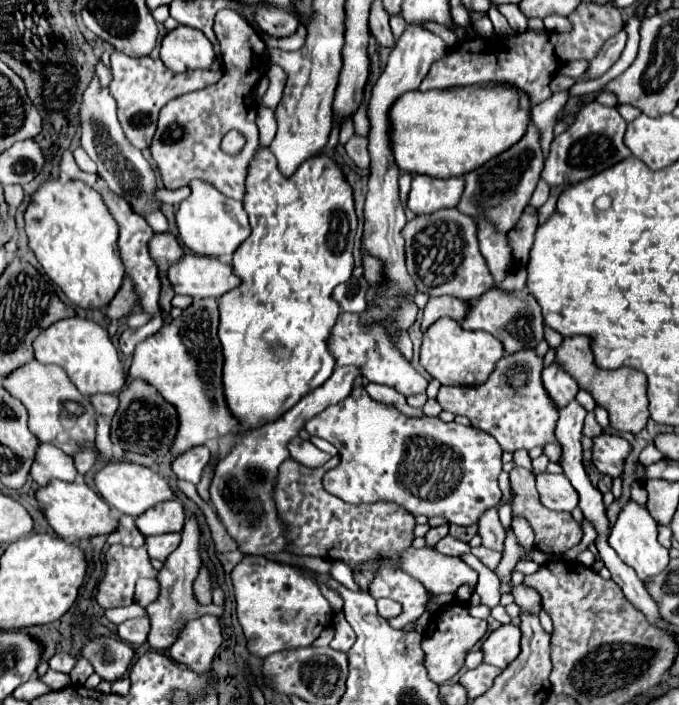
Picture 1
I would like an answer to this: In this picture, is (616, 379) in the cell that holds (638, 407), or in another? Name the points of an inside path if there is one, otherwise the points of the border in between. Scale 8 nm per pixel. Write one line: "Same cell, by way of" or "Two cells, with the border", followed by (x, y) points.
Same cell, by way of (635, 406)

